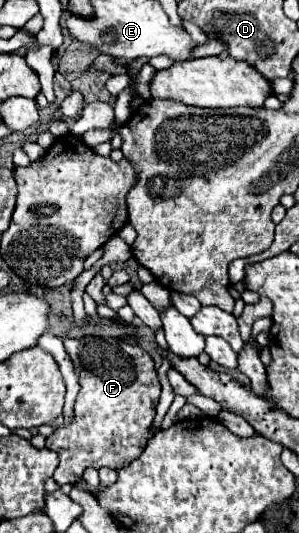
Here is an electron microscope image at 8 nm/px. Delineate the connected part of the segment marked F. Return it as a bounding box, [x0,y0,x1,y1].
[45,338,161,486]

